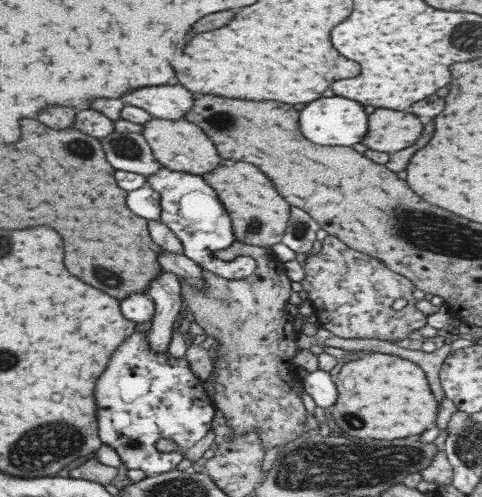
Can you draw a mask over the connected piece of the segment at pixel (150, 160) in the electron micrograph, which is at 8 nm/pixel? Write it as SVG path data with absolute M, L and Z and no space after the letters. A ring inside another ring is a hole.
M114 131L99 141L106 160L115 170L133 172L148 180L150 175L164 167L156 162L150 145L140 133Z

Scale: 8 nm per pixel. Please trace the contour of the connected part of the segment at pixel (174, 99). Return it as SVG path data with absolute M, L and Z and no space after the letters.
M180 84L138 88L134 92L128 92L122 100L130 106L144 109L153 118L160 120L186 120L188 110L194 104L192 92Z

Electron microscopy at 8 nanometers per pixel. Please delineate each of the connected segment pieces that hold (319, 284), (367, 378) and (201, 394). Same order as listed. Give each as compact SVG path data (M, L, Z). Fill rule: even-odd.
M328 235L322 241L322 249L310 254L304 262L303 289L313 306L317 320L322 329L329 330L333 335L344 339L378 339L388 342L401 341L410 337L410 332L423 328L426 317L415 307L416 298L412 295L415 286L405 276L390 270L380 259L362 254L346 246L337 236ZM398 298L408 300L408 307L401 310L392 309L392 303Z
M376 352L346 362L336 376L336 386L338 386L338 400L330 408L330 414L334 416L334 422L350 436L372 438L372 440L408 438L412 434L422 434L428 426L433 426L434 412L438 414L439 404L436 404L436 398L430 392L426 373L414 362L404 360L400 356Z
M134 332L124 344L118 346L118 352L110 358L106 372L98 378L96 396L98 396L98 434L102 444L116 450L122 464L129 470L142 470L148 474L160 474L176 469L185 459L185 452L192 448L207 432L212 430L214 420L213 400L206 393L204 382L194 377L186 358L174 358L170 354L154 354L146 342L148 332ZM160 438L176 442L178 450L161 452L156 449ZM139 444L139 448L133 446Z

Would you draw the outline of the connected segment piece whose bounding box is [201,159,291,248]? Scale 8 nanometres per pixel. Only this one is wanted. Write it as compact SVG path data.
M222 159L221 165L201 177L217 192L217 198L232 221L234 236L240 243L270 248L281 242L289 223L291 204L279 195L273 182L257 166L244 161Z

